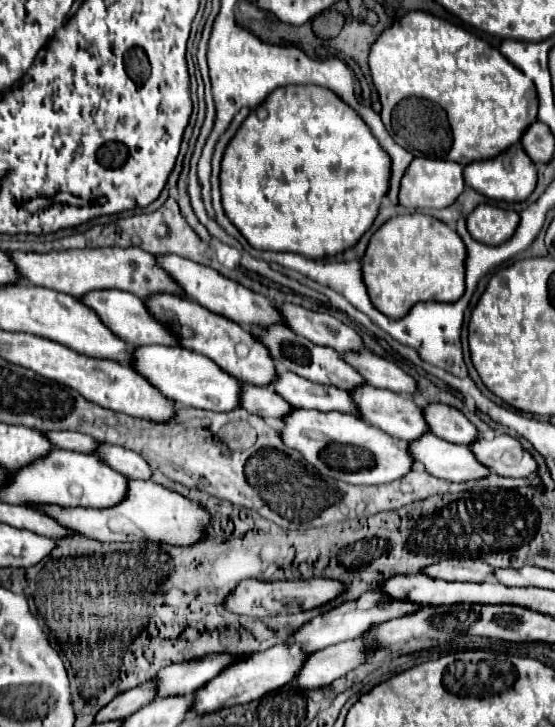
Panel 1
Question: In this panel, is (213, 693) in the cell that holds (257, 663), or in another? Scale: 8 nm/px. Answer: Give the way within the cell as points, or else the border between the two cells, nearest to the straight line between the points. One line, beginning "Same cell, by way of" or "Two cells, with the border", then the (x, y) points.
Same cell, by way of (233, 679)

